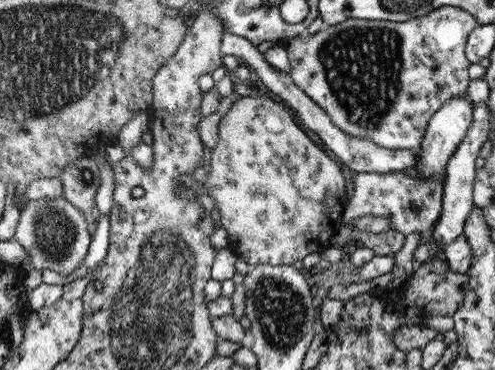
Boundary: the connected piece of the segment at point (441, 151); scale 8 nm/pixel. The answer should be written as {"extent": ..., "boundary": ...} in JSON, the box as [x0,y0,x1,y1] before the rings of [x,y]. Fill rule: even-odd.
{"extent":[414,96,474,178],"boundary":[[[452,96],[450,100],[444,102],[444,105],[436,113],[432,114],[426,129],[426,135],[423,136],[419,149],[416,150],[418,159],[416,159],[414,169],[420,178],[428,178],[428,176],[442,174],[446,171],[446,164],[450,161],[450,156],[462,143],[470,125],[472,125],[474,107],[469,97]]]}

